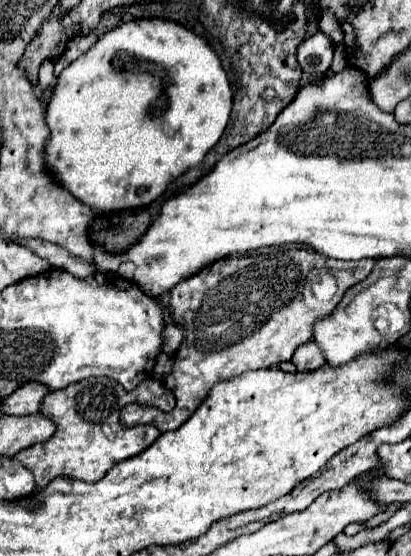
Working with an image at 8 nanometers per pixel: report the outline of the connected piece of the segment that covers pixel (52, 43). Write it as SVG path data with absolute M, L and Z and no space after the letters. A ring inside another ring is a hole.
M50 18L42 24L34 40L28 44L26 54L20 60L20 66L28 72L28 78L32 84L38 82L38 68L40 64L50 58L56 60L64 48L66 48L66 36L62 34L62 28L58 26L58 18Z

